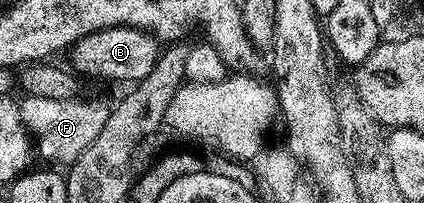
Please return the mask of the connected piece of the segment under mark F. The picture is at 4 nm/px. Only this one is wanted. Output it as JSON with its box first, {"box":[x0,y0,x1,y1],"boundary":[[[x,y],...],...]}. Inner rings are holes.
{"box":[18,96,108,166],"boundary":[[[26,96],[18,105],[18,113],[22,119],[22,127],[31,137],[38,139],[38,152],[46,160],[51,160],[51,165],[69,166],[74,163],[76,158],[80,158],[80,154],[88,146],[92,146],[92,142],[96,142],[96,134],[100,134],[100,130],[104,130],[104,122],[108,111],[107,105],[93,104],[90,100],[78,100],[79,98],[71,98],[69,100],[57,100],[56,98],[40,98],[39,96]]]}

